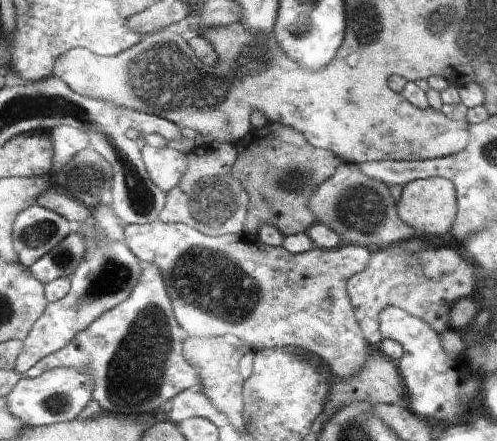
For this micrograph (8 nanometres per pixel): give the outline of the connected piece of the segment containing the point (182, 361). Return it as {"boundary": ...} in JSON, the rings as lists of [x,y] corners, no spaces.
{"boundary":[[[142,263],[139,284],[132,289],[132,295],[126,301],[122,301],[115,308],[108,309],[98,317],[90,327],[78,333],[78,337],[72,340],[72,345],[43,357],[38,364],[33,365],[24,374],[26,378],[35,378],[47,370],[58,367],[74,367],[74,369],[92,373],[95,381],[94,398],[100,404],[106,414],[122,414],[136,416],[152,413],[160,409],[178,393],[186,390],[202,392],[202,383],[198,379],[196,369],[192,367],[184,357],[183,343],[187,333],[178,325],[174,315],[168,290],[160,271],[156,265]]]}

